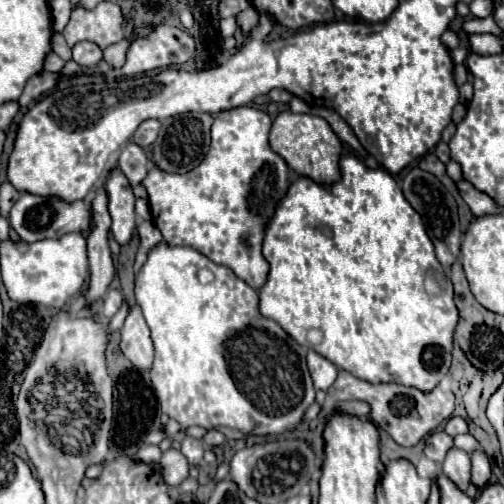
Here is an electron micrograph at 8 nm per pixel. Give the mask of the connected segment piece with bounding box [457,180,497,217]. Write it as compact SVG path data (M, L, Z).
M459 180L457 188L459 188L461 196L463 196L474 217L483 216L483 214L495 214L497 212L495 202L487 194L477 192L469 182Z

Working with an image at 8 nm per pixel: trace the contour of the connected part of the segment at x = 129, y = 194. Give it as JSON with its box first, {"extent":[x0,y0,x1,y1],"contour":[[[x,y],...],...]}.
{"extent":[103,166,135,244],"contour":[[[115,166],[103,182],[107,194],[107,210],[111,214],[111,232],[119,244],[127,244],[135,230],[135,196],[129,180]]]}

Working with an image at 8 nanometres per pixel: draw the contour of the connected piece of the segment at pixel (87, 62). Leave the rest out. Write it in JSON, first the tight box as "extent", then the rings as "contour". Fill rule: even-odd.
{"extent":[73,42,103,68],"contour":[[[79,42],[73,46],[73,60],[83,68],[95,66],[101,58],[103,58],[103,52],[93,42]]]}

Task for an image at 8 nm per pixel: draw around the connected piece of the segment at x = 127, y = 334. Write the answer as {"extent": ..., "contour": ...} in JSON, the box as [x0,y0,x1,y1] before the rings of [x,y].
{"extent":[119,304,155,372],"contour":[[[135,304],[131,306],[125,324],[121,328],[121,344],[119,344],[123,356],[139,370],[149,372],[155,356],[155,346],[151,340],[151,330],[147,328],[147,322],[143,320],[141,308]]]}

